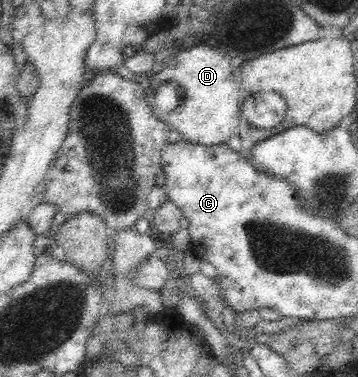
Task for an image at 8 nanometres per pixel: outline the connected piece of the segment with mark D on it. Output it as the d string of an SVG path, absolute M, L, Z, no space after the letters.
M193 45L183 51L175 51L167 67L149 79L154 94L159 92L157 85L160 83L173 82L177 86L181 103L171 111L160 109L156 103L152 111L170 130L177 130L185 141L205 146L227 143L239 124L239 82L233 75L231 58L225 54L211 46Z

